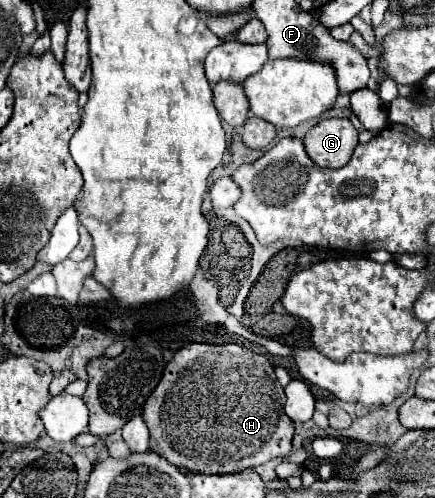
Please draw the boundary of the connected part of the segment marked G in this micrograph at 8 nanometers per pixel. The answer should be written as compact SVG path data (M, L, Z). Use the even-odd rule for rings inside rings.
M347 118L323 120L313 126L303 138L309 158L321 168L345 166L351 160L357 142L359 134Z

